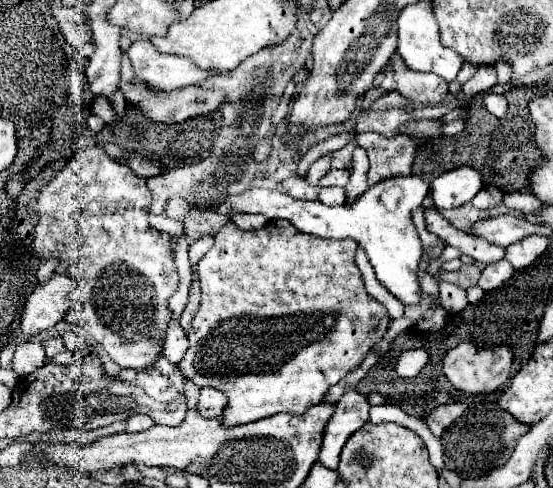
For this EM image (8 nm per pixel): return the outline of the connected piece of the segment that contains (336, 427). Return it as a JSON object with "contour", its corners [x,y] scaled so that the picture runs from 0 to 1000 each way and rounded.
{"contour":[[[642,799],[624,803],[617,820],[606,828],[606,848],[591,869],[577,947],[595,959],[609,959],[613,930],[617,930],[620,910],[627,906],[627,893],[653,881],[656,869],[664,865],[667,865],[664,816]]]}

